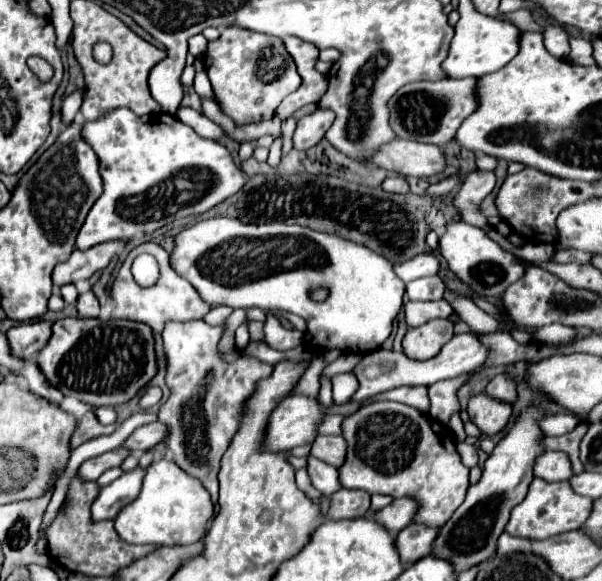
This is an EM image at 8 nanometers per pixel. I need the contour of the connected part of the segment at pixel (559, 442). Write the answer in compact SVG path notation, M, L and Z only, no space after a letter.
M566 433L560 437L544 437L544 447L548 451L564 451L568 453L570 461L572 461L573 473L583 472L583 464L579 459L580 439L584 437L584 433Z

